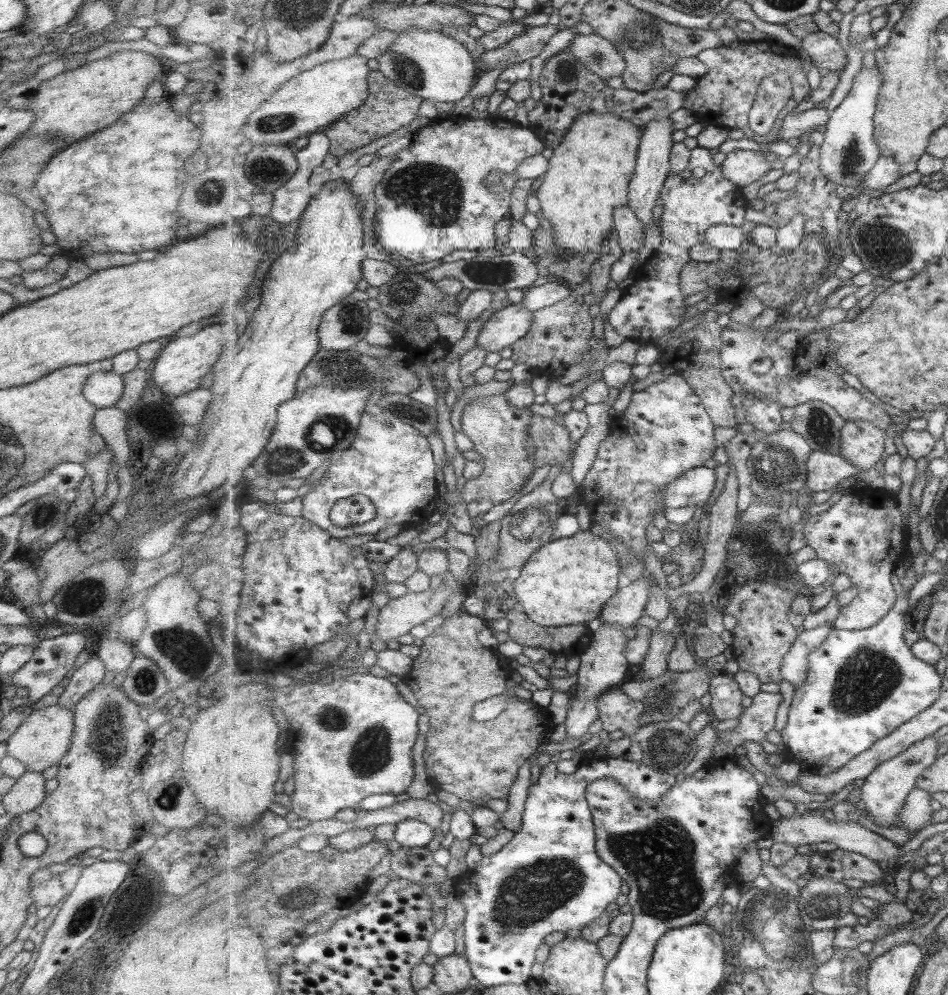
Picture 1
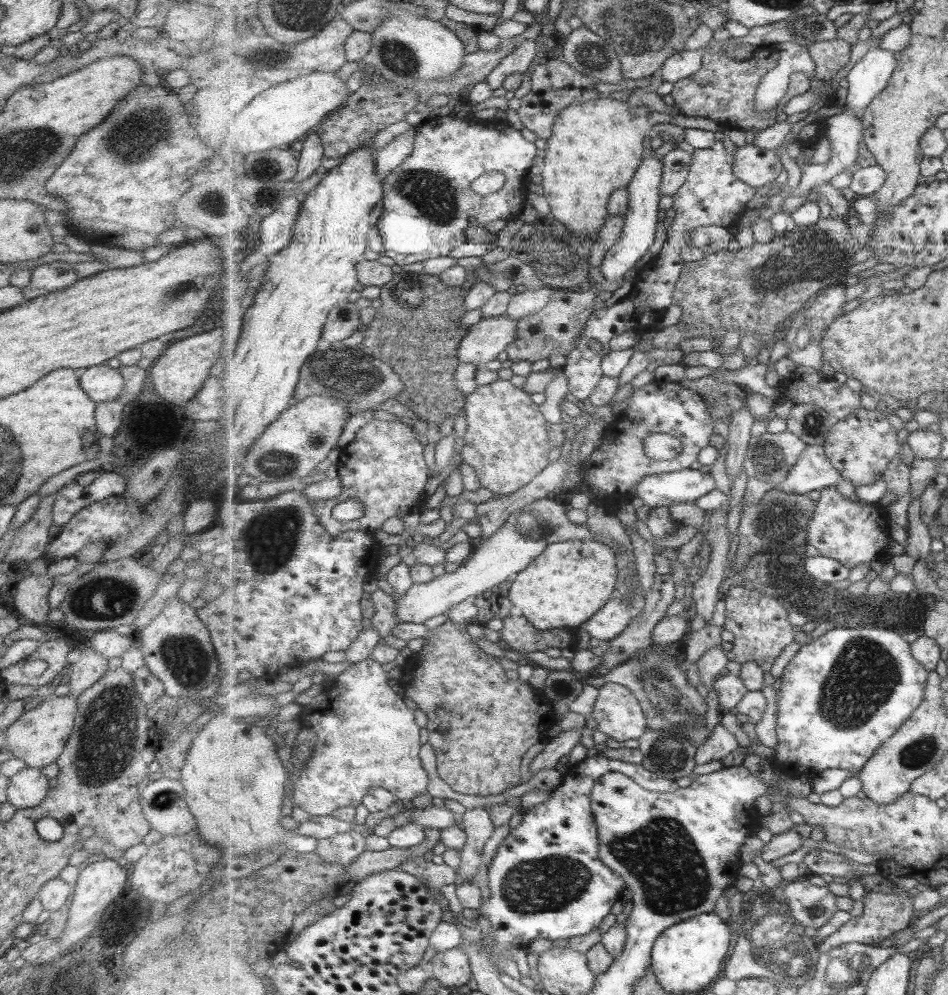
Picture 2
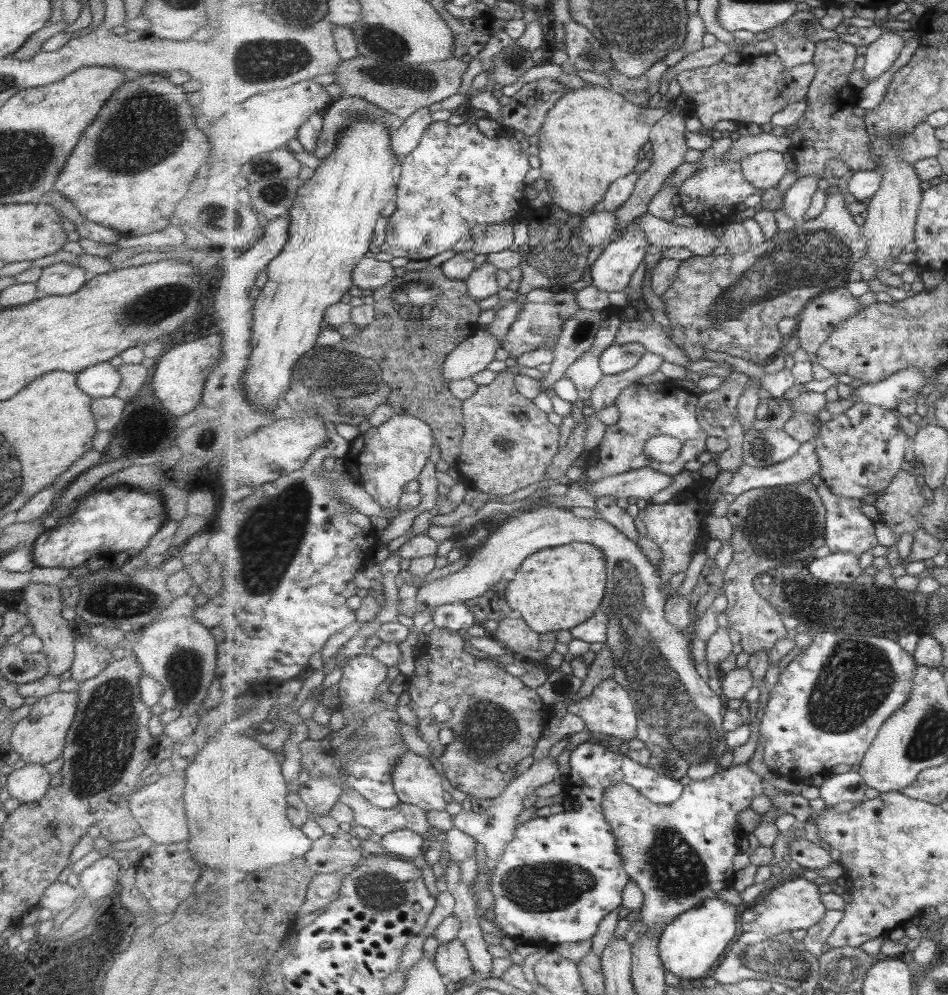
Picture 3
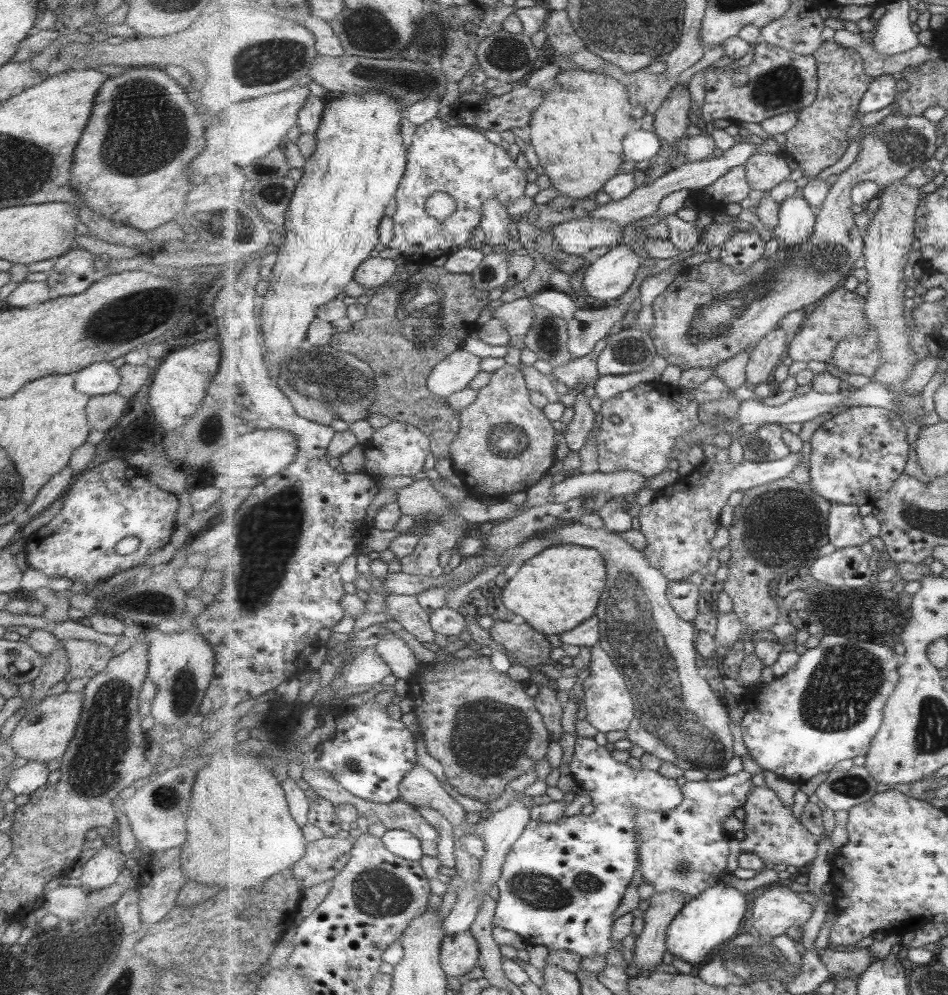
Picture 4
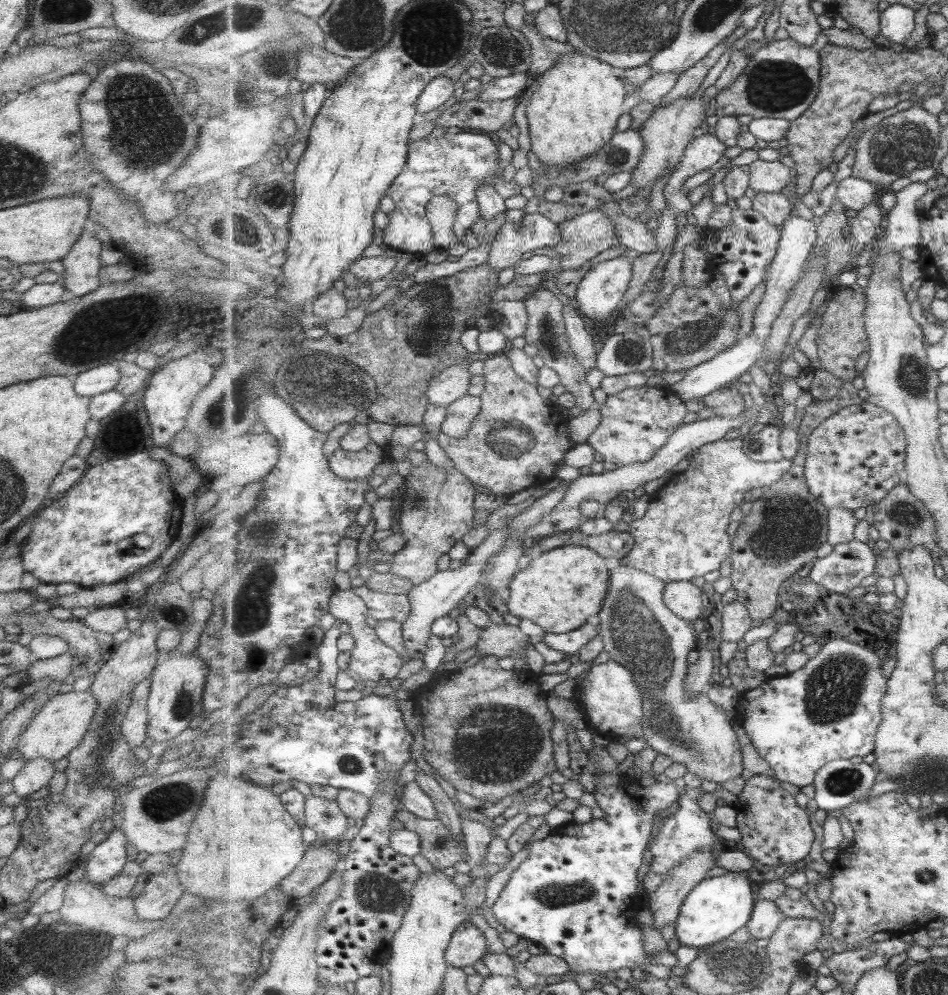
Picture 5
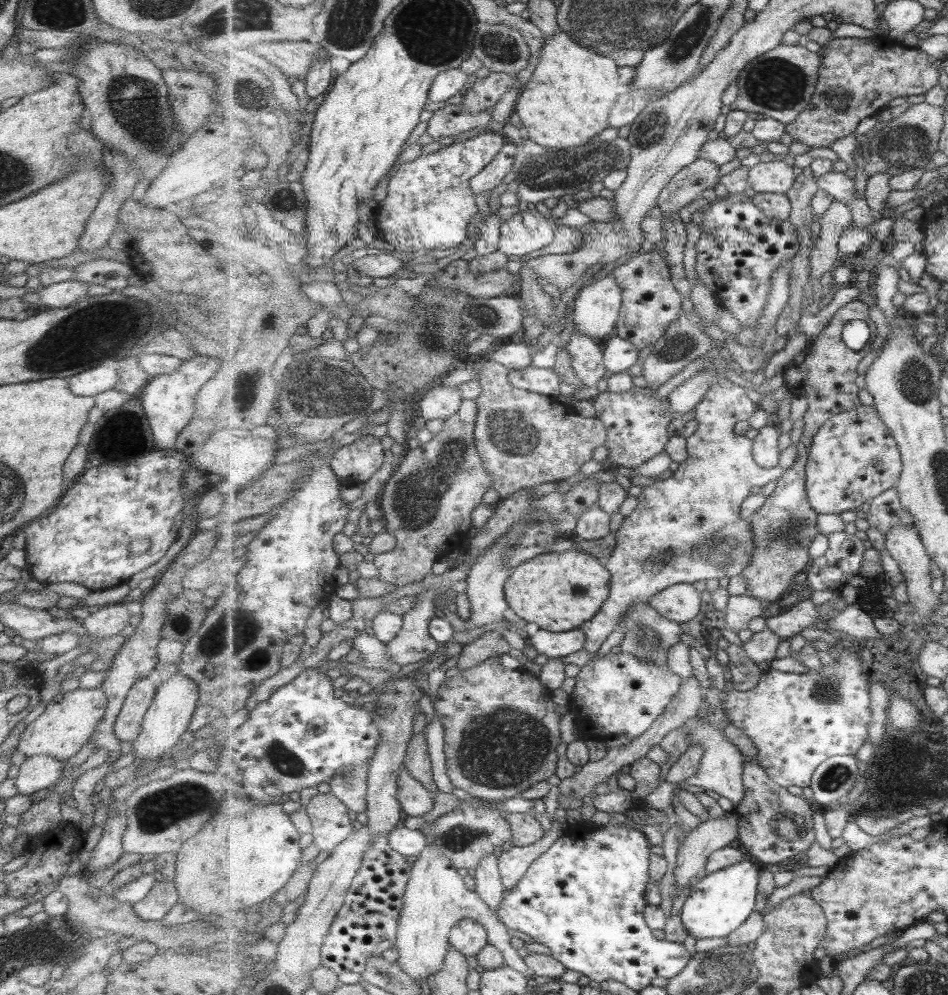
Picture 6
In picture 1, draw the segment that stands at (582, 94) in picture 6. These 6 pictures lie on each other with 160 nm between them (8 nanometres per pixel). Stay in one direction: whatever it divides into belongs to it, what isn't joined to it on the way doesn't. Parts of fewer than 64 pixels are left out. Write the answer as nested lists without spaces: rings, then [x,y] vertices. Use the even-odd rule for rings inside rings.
[[[581,114],[574,123],[567,138],[554,149],[537,196],[542,207],[540,214],[554,226],[556,244],[575,253],[588,253],[593,248],[601,248],[613,230],[617,206],[629,204],[629,189],[636,174],[644,131],[615,114]]]

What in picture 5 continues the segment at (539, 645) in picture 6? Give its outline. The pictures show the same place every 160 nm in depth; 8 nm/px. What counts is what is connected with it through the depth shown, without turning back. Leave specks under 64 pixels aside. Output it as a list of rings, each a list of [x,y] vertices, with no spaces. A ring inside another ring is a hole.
[[[586,623],[581,626],[581,629],[566,634],[545,633],[543,641],[546,645],[565,655],[573,655],[583,650],[583,647],[598,635],[600,635],[600,628]]]

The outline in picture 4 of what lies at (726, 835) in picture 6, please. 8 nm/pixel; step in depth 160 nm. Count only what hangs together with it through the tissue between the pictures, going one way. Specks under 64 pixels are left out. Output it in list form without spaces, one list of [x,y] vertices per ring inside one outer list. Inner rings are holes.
[[[679,891],[655,893],[646,910],[643,931],[635,941],[633,963],[641,966],[636,976],[652,975],[668,951],[668,930],[674,918],[686,905],[686,896]]]

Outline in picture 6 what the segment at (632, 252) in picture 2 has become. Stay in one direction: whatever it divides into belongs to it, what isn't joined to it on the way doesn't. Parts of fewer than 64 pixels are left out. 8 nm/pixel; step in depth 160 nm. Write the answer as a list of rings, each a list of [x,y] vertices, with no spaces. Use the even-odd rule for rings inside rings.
[[[611,271],[582,289],[576,297],[573,310],[574,331],[591,338],[607,338],[616,330],[621,307],[622,288],[619,288]]]

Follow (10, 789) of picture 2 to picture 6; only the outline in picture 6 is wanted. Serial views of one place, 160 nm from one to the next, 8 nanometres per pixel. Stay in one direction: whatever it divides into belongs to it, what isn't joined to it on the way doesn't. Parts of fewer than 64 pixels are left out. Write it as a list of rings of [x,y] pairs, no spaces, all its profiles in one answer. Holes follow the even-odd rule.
[[[33,755],[26,757],[18,766],[18,773],[15,777],[15,786],[19,794],[31,795],[39,789],[46,789],[49,784],[55,783],[62,775],[63,763],[49,755]]]

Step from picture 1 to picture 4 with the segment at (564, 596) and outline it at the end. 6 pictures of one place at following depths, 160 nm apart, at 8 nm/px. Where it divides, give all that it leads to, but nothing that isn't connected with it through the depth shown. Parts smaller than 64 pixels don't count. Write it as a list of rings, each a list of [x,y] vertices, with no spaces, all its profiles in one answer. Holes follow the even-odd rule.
[[[575,544],[553,545],[531,558],[505,588],[505,607],[545,635],[561,635],[595,615],[608,586],[608,568],[601,552]]]

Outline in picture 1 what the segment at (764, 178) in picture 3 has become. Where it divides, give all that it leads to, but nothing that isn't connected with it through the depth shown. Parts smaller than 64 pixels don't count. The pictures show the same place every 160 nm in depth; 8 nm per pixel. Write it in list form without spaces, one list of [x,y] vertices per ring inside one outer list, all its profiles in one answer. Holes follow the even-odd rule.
[[[734,150],[723,161],[725,176],[738,187],[749,186],[773,170],[771,161],[753,150]]]

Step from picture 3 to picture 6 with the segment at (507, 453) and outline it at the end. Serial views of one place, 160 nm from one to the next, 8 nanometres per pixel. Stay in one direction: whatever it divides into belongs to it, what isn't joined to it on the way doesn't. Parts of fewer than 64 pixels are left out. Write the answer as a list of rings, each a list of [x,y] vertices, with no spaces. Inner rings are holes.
[[[485,359],[483,371],[479,373],[482,393],[476,400],[479,406],[476,422],[477,448],[488,471],[494,476],[494,490],[500,498],[511,496],[525,487],[535,487],[543,482],[559,482],[575,476],[584,464],[593,460],[595,450],[606,446],[608,441],[607,425],[599,417],[586,418],[552,396],[513,386],[508,379],[510,372],[504,365]]]

